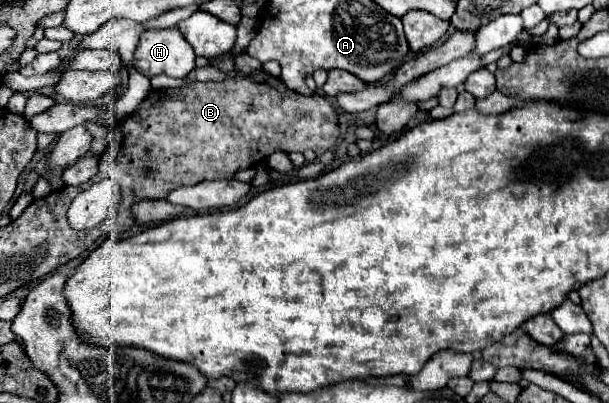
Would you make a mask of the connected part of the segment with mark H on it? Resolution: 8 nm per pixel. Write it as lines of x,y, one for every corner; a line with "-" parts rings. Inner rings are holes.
165,28
165,30
145,30
139,38
133,68
145,76
157,76
167,74
171,78
185,78
195,68
195,54
189,42
179,34
177,28

